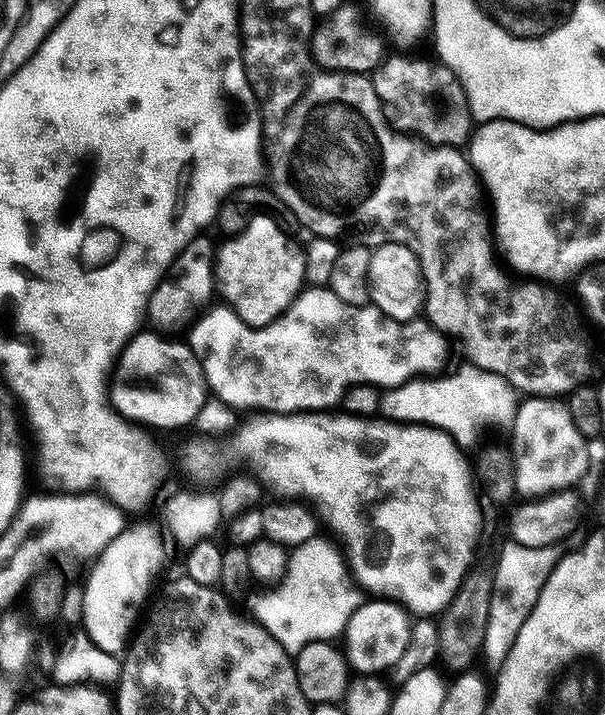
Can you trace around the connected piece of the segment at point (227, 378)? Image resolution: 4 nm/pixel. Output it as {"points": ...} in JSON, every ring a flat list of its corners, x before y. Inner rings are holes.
{"points":[[311,286,305,287,300,295,293,300,284,315,279,316,274,322,264,324,260,328,250,326,233,308,227,306,219,306,220,308,209,307,207,310,201,311,195,317,194,323,191,325,192,333,186,336,186,343,191,346,196,357,200,360,200,365,204,367,204,383,224,404,229,404,232,408,257,408,260,414,324,414,341,403,344,399,344,393,355,384,375,384,381,390,396,388,400,384,406,383,413,378,423,377,425,374,432,374,439,371,442,364,448,360,448,348,450,349,450,341,447,336,440,333,439,328,433,328,427,319,417,318,407,322,395,320,386,314,382,314,382,310,378,310,371,303,366,303,361,308,350,306,346,302,342,302,342,298,338,298,338,294,334,294,331,288,327,286]]}

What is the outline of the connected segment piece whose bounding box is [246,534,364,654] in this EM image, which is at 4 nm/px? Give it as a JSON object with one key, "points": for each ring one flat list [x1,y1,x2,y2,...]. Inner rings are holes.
{"points":[[318,534,295,545,287,555,282,578,266,600,262,594,249,596,246,609,253,620,267,630,289,654,314,641,333,641,343,635,354,610,360,608,364,596,353,584,345,555,339,547]]}

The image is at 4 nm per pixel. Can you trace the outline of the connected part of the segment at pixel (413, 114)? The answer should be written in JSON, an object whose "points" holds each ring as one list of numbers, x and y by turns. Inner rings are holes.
{"points":[[376,92,384,110,384,118,395,131,419,138,428,146,459,149,467,145,473,131,472,111,468,109,468,99,464,92]]}

